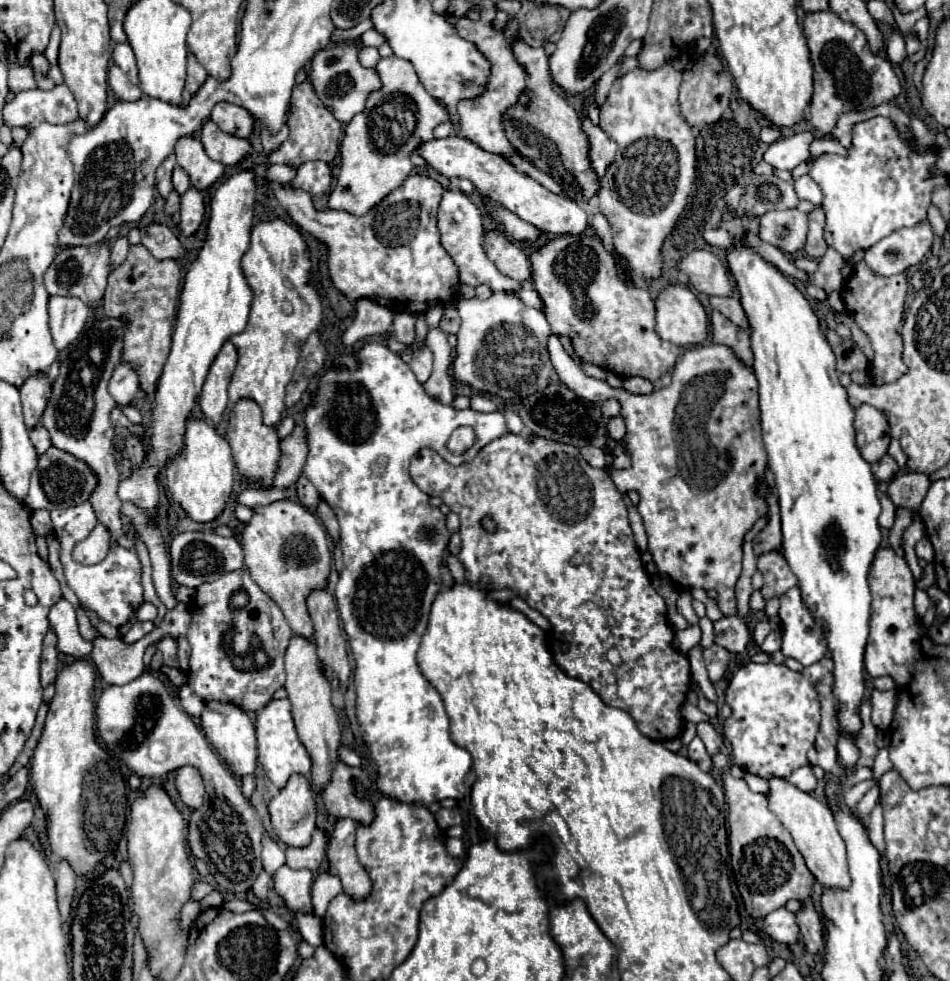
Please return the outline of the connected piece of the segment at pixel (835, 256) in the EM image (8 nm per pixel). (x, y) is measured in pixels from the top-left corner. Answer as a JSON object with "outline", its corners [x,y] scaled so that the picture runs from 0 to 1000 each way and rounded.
{"outline":[[[872,252],[869,260],[861,268],[859,278],[855,278],[848,286],[844,286],[846,293],[859,291],[869,297],[884,297],[888,293],[888,282],[884,278],[886,270],[888,270],[886,260],[880,254]]]}

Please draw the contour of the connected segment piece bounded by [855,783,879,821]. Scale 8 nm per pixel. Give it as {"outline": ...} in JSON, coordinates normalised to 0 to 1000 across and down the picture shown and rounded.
{"outline":[[[923,798],[911,811],[906,814],[900,824],[901,831],[911,837],[916,831],[918,825],[922,821],[922,817],[925,812],[925,799]]]}

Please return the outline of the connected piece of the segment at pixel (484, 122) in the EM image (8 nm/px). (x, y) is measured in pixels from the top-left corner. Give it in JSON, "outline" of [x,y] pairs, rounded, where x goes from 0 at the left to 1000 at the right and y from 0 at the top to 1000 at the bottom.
{"outline":[[[539,19],[537,25],[531,30],[531,32],[520,32],[520,30],[512,30],[516,32],[514,36],[505,36],[503,30],[482,30],[482,36],[495,44],[499,44],[507,56],[516,62],[516,78],[512,83],[512,95],[507,95],[507,99],[501,99],[499,103],[484,103],[482,105],[482,131],[480,131],[480,140],[486,140],[486,142],[495,142],[499,144],[505,152],[509,154],[516,154],[516,156],[524,156],[524,158],[535,158],[537,164],[543,168],[545,174],[558,178],[562,185],[566,185],[571,191],[575,191],[579,197],[585,197],[585,199],[593,199],[593,193],[591,189],[585,187],[579,178],[566,174],[560,166],[556,166],[554,162],[545,160],[543,158],[543,152],[537,148],[537,144],[533,142],[531,134],[528,134],[528,115],[541,107],[545,103],[545,97],[552,93],[552,81],[554,81],[554,72],[543,64],[541,56],[537,54],[535,46],[541,42],[541,36],[545,34],[545,21]]]}

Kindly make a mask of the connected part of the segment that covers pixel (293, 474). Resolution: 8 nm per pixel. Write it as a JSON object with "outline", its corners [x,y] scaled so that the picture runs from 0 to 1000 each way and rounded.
{"outline":[[[312,433],[309,439],[295,450],[297,456],[297,466],[295,466],[295,476],[288,486],[288,496],[307,496],[322,472],[322,437],[318,433]]]}

